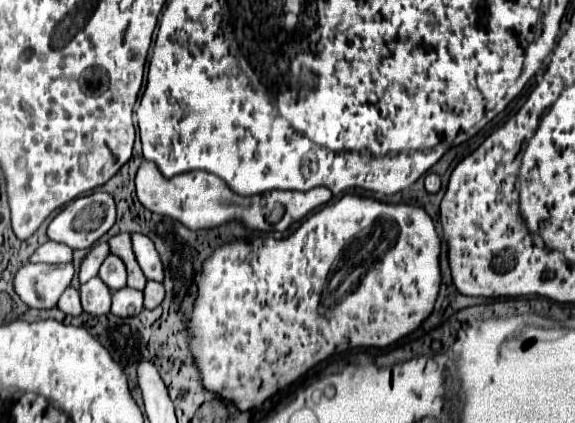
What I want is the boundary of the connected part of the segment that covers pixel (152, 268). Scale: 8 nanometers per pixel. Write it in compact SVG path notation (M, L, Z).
M134 234L132 246L134 246L136 260L138 260L142 272L146 274L146 278L162 282L164 280L164 264L162 264L162 258L160 258L154 242L146 234Z

